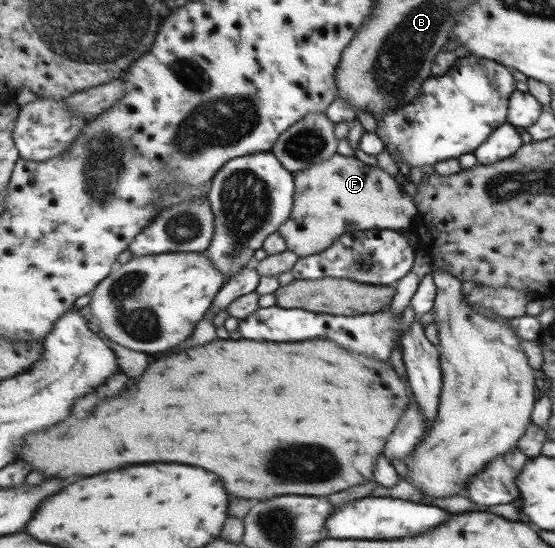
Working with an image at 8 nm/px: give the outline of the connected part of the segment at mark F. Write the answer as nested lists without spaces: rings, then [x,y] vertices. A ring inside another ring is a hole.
[[[335,153],[330,159],[310,166],[310,169],[296,172],[295,179],[297,191],[293,213],[289,221],[281,226],[279,232],[286,239],[288,250],[294,251],[300,257],[310,257],[330,249],[342,234],[354,230],[407,229],[411,231],[419,220],[417,203],[403,187],[400,187],[399,180],[380,166],[366,165],[355,156]]]

